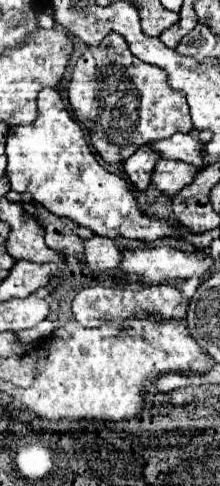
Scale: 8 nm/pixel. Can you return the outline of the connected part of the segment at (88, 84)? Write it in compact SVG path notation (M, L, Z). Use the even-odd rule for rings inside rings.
M109 33L99 47L87 47L79 57L69 83L69 103L75 117L89 129L93 147L109 165L123 163L141 145L193 129L185 95L169 87L163 69L139 61L117 33Z

